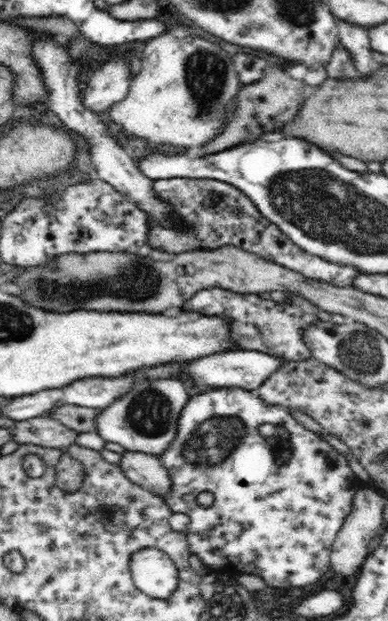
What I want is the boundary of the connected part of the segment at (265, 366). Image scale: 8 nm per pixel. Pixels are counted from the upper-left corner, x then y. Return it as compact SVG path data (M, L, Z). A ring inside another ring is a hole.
M227 351L227 353L217 353L217 355L209 355L209 357L201 357L193 363L183 363L183 370L189 379L196 383L195 387L202 390L209 385L213 387L241 387L241 389L257 389L261 387L261 383L265 383L279 367L283 365L281 359L267 355L267 353L259 353L259 351Z

